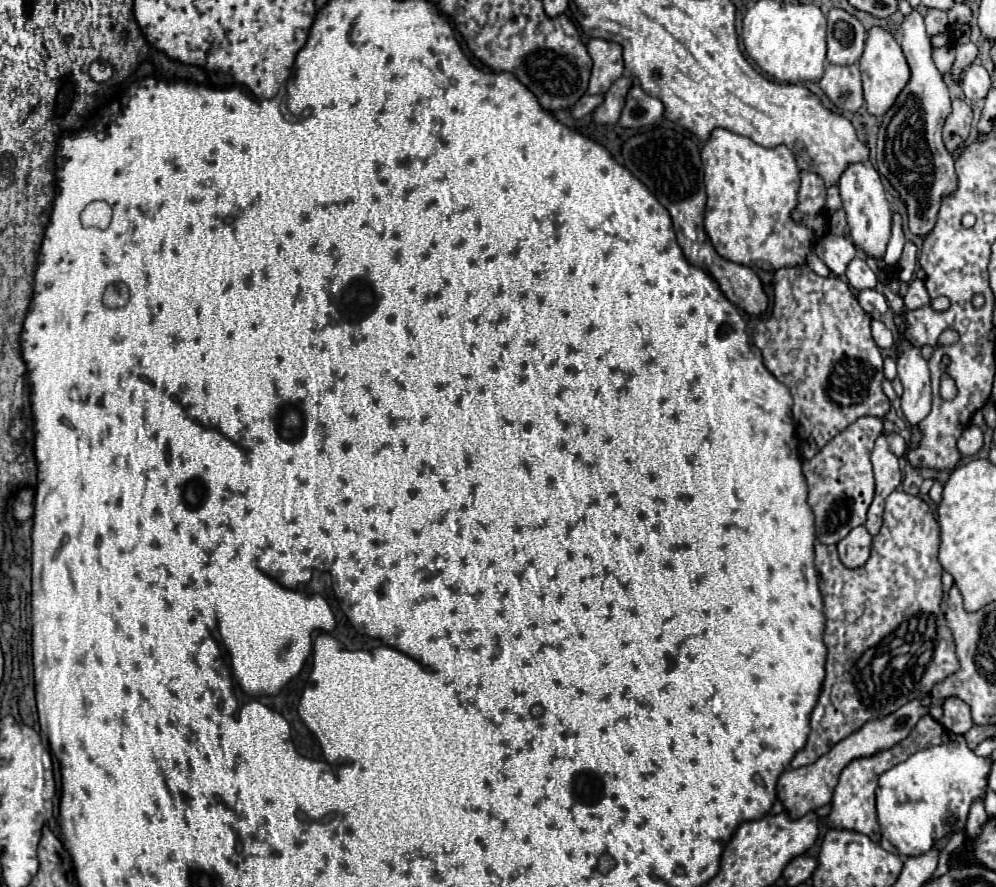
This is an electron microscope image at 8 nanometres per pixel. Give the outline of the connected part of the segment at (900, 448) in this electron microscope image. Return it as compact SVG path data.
M890 432L886 438L888 438L888 444L890 444L890 450L892 450L896 456L904 456L904 452L906 452L906 442L904 442L904 438L902 438L900 434L896 434L896 432Z

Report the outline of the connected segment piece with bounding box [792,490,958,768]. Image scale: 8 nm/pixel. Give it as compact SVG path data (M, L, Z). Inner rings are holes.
M900 490L892 492L886 500L882 530L872 538L872 554L862 568L844 568L836 546L826 546L816 540L816 570L824 598L824 644L828 648L828 660L824 686L810 716L810 736L802 752L794 756L792 768L816 762L834 744L860 730L866 722L884 718L906 702L930 694L936 682L958 670L952 634L946 628L946 620L940 610L942 566L938 564L938 546L940 526L934 520L930 506L918 496L910 496ZM922 614L928 630L924 632L924 640L928 640L932 656L926 666L920 666L924 676L890 674L886 680L874 680L872 672L862 674L860 658L866 650L876 648L886 636L894 634L902 622Z

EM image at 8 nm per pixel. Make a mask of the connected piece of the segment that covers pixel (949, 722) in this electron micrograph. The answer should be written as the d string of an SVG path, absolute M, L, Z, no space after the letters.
M946 698L942 704L942 718L938 720L946 730L954 732L954 734L966 734L974 722L970 716L970 706L966 702L962 702L960 698Z

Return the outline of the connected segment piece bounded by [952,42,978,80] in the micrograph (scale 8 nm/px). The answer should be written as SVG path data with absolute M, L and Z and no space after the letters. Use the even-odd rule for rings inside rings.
M968 42L968 44L956 46L956 60L954 60L954 66L952 66L952 76L954 76L954 80L960 78L960 72L962 72L964 68L968 68L968 66L974 62L976 56L978 56L976 44Z

